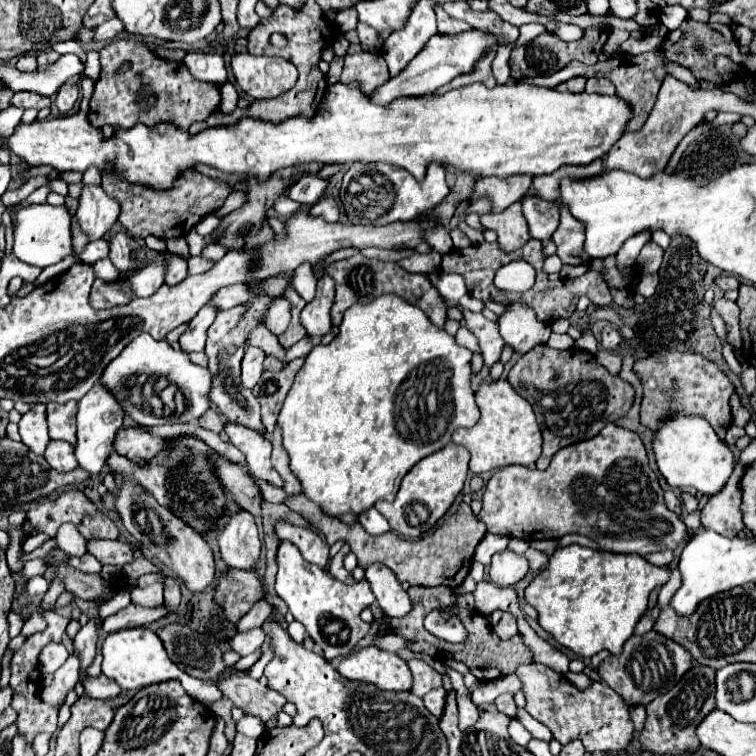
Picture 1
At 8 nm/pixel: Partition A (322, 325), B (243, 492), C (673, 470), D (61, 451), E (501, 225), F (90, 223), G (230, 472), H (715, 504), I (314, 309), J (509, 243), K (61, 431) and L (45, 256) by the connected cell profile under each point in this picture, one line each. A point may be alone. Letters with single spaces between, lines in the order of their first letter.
A I
B G
C
D
E J
F
H
K
L

